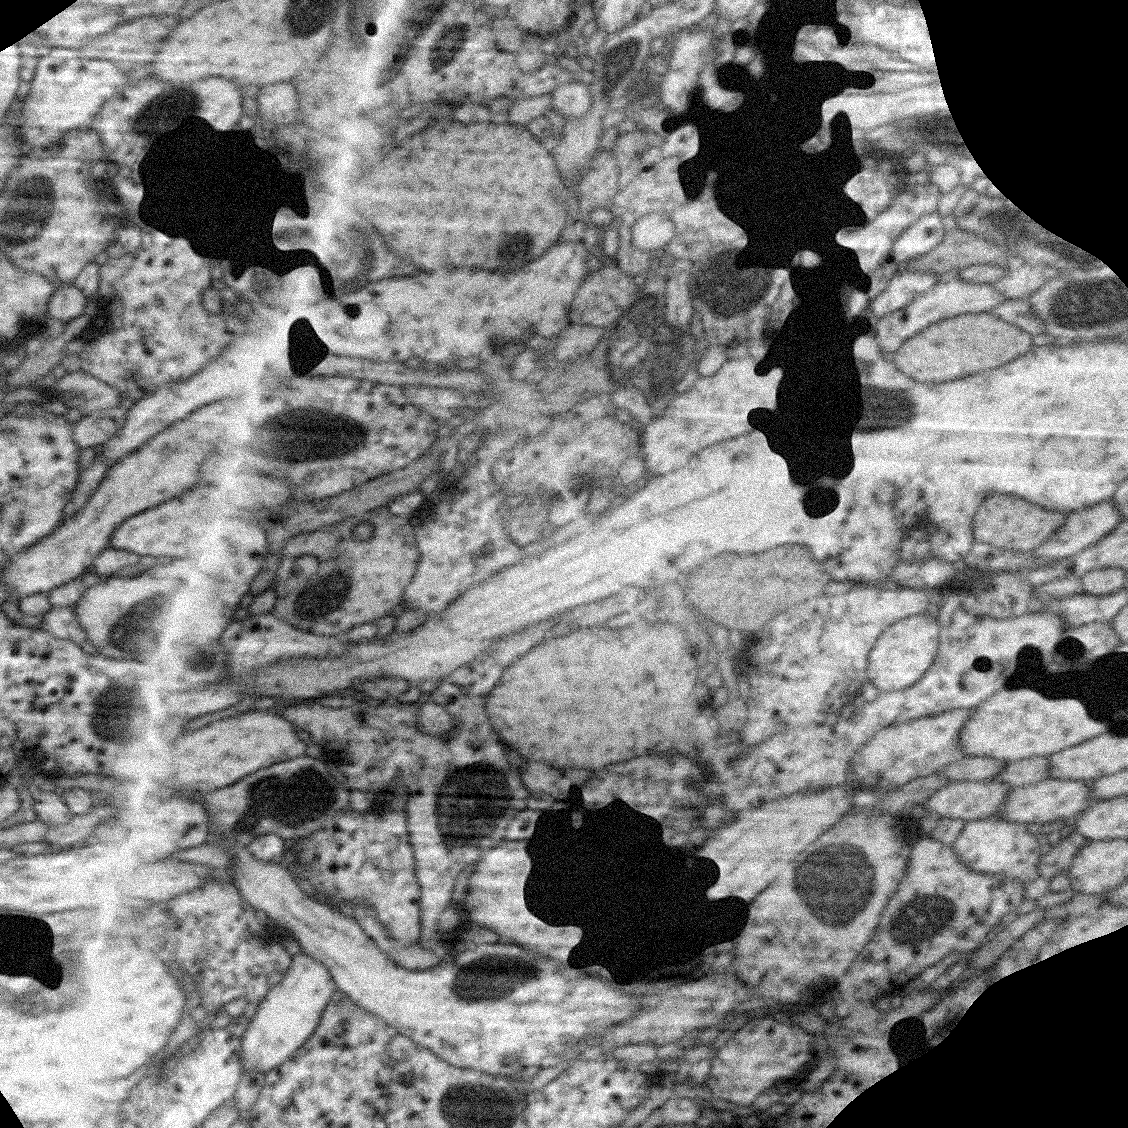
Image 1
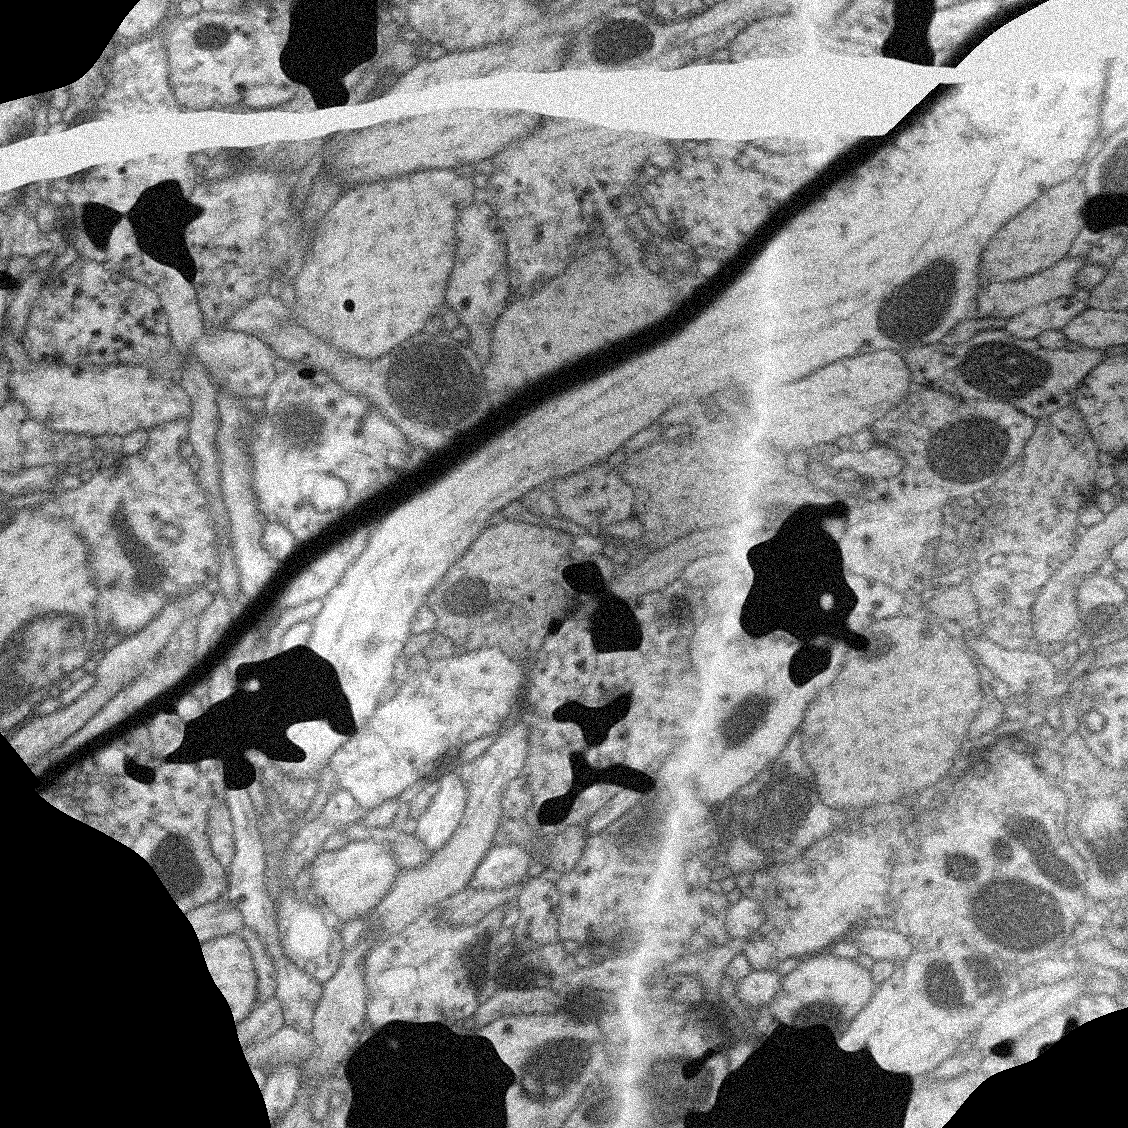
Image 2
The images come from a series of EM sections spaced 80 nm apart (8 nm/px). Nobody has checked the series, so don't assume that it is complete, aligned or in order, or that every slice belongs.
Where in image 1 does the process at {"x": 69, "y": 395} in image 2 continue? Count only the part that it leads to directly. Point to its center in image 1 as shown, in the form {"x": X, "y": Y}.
{"x": 286, "y": 1018}

